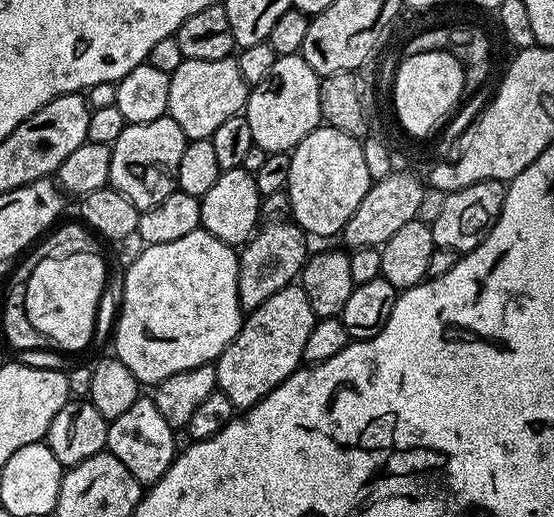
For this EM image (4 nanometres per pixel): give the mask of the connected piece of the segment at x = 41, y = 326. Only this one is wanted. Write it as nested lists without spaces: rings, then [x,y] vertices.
[[[73,250],[66,256],[51,256],[38,266],[26,282],[26,314],[30,322],[44,335],[45,341],[57,344],[68,352],[80,352],[88,343],[93,343],[96,334],[96,311],[104,293],[104,282],[108,279],[109,269],[104,269],[103,255],[100,252]]]

